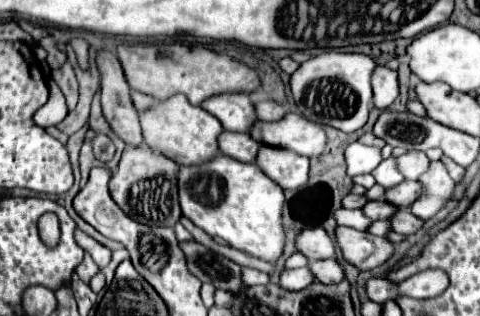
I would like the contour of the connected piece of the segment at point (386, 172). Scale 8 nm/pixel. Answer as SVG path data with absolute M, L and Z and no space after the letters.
M389 157L389 159L381 161L379 167L377 167L371 175L373 175L375 181L377 181L381 187L385 187L385 189L391 189L391 187L395 187L395 185L399 185L399 183L403 181L403 177L401 177L399 171L397 171L395 157Z

